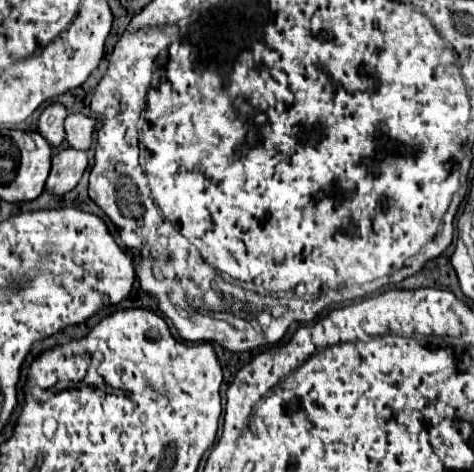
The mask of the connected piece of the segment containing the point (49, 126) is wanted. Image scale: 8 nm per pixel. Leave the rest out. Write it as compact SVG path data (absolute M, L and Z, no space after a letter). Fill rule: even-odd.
M50 103L38 121L38 131L50 145L60 145L64 141L64 119L68 111L62 103Z

